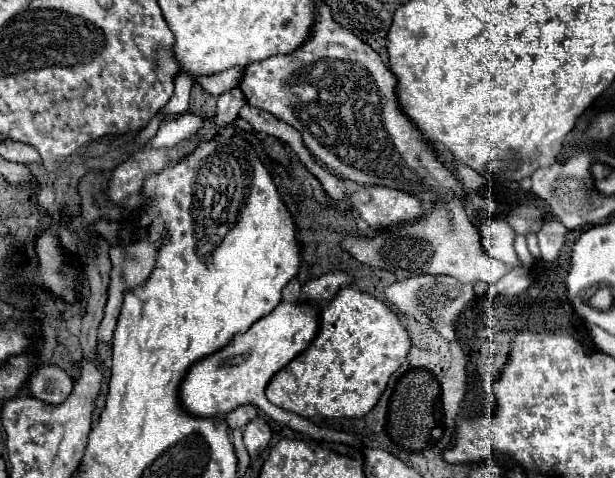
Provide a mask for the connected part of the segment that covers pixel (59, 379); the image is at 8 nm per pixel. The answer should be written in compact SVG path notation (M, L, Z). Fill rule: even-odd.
M38 364L28 374L30 396L46 404L62 404L72 392L72 378L56 364Z

